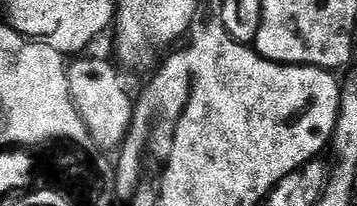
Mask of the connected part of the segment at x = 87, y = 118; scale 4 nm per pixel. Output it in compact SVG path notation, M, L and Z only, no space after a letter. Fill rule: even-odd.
M88 56L74 59L77 61L68 65L69 93L77 107L79 118L83 118L83 126L87 126L87 134L91 134L97 147L102 150L117 150L125 141L125 135L129 133L135 100L132 95L129 97L129 92L117 73L116 63L108 64L105 60L96 60L95 57Z

